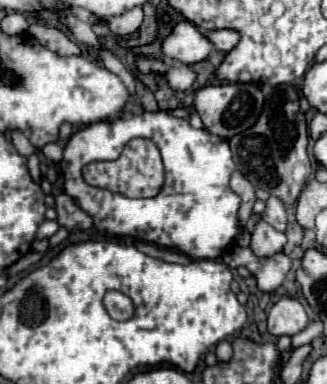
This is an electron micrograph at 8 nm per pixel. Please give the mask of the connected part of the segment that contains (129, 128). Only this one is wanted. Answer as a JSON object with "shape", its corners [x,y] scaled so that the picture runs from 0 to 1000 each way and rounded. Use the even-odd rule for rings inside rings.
{"shape":[[[480,286],[480,292],[437,292],[419,302],[382,302],[382,307],[352,307],[339,318],[297,318],[272,323],[260,333],[242,333],[223,344],[199,380],[199,406],[187,422],[187,443],[199,458],[199,500],[235,521],[235,531],[291,568],[291,594],[327,609],[352,615],[401,615],[413,625],[462,630],[492,646],[517,646],[554,661],[572,661],[590,677],[657,677],[670,672],[694,646],[713,641],[713,620],[731,604],[731,578],[725,578],[725,542],[737,531],[737,516],[706,500],[700,490],[700,458],[719,443],[713,411],[706,411],[706,385],[694,380],[688,359],[670,359],[627,333],[596,339],[572,313],[535,307],[517,292]],[[407,359],[456,359],[480,370],[498,427],[505,427],[505,484],[492,505],[474,516],[443,516],[443,521],[407,521],[376,505],[352,505],[315,490],[291,490],[254,469],[254,432],[266,422],[291,417],[358,417],[382,375]]]}

